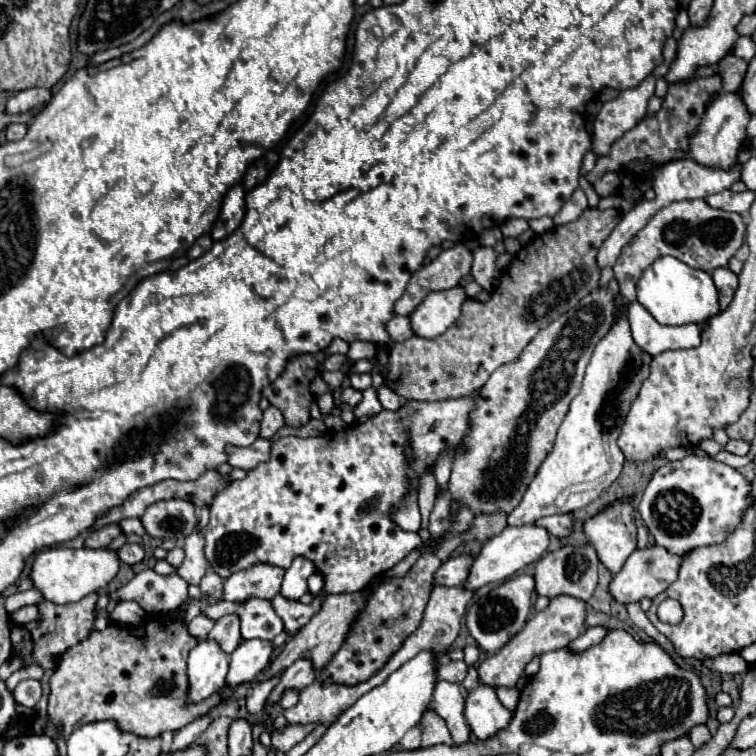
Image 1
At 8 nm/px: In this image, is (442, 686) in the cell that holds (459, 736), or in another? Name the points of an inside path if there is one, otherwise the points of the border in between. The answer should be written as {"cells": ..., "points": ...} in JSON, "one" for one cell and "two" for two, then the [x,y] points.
{"cells":"one","points":[[452,711]]}

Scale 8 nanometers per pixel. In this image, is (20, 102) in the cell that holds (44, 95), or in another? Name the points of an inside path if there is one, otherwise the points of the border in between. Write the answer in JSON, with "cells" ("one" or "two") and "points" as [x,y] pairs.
{"cells":"one","points":[[32,99]]}

